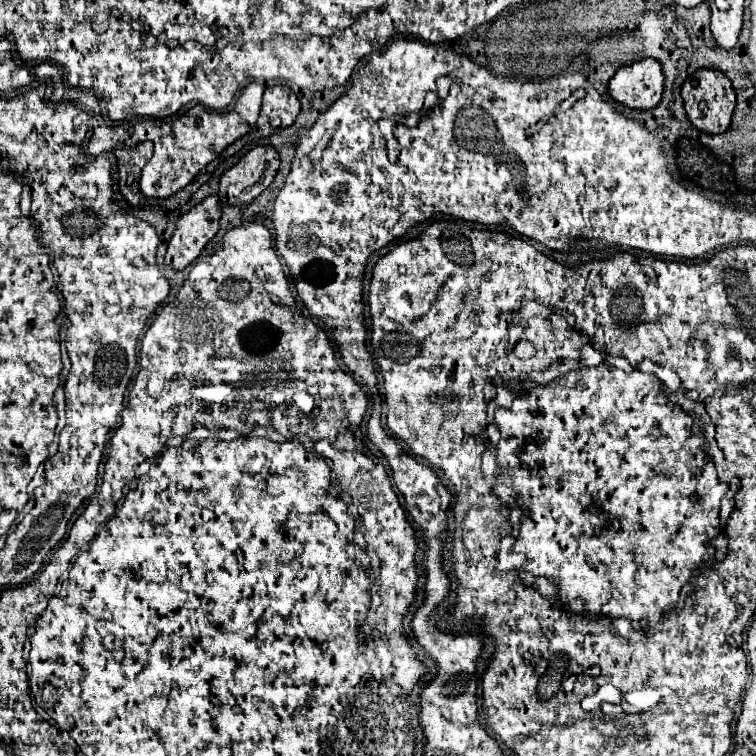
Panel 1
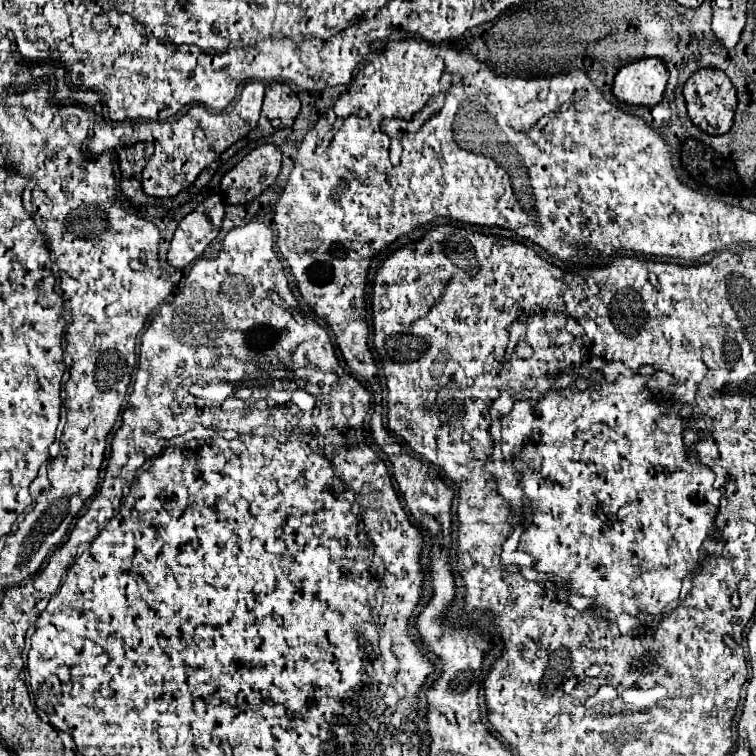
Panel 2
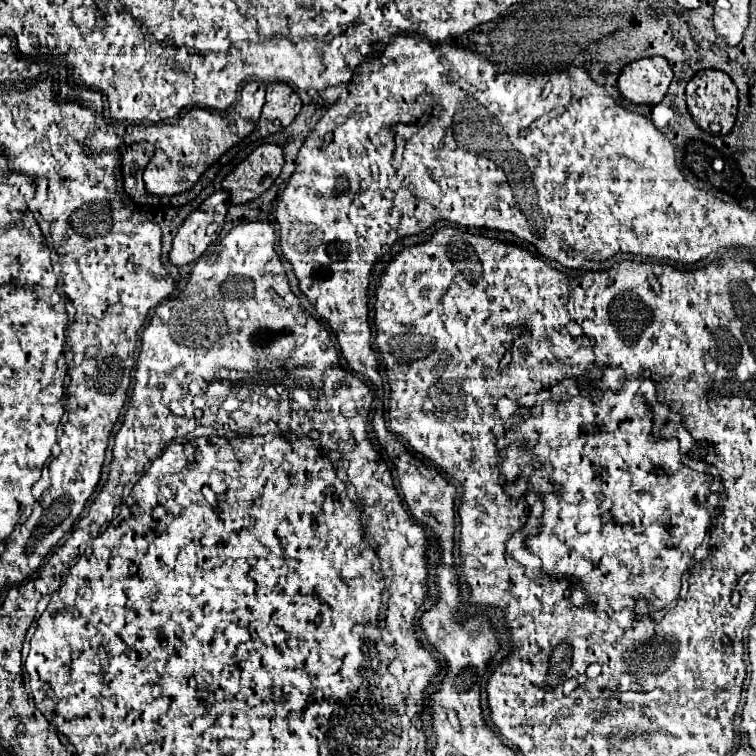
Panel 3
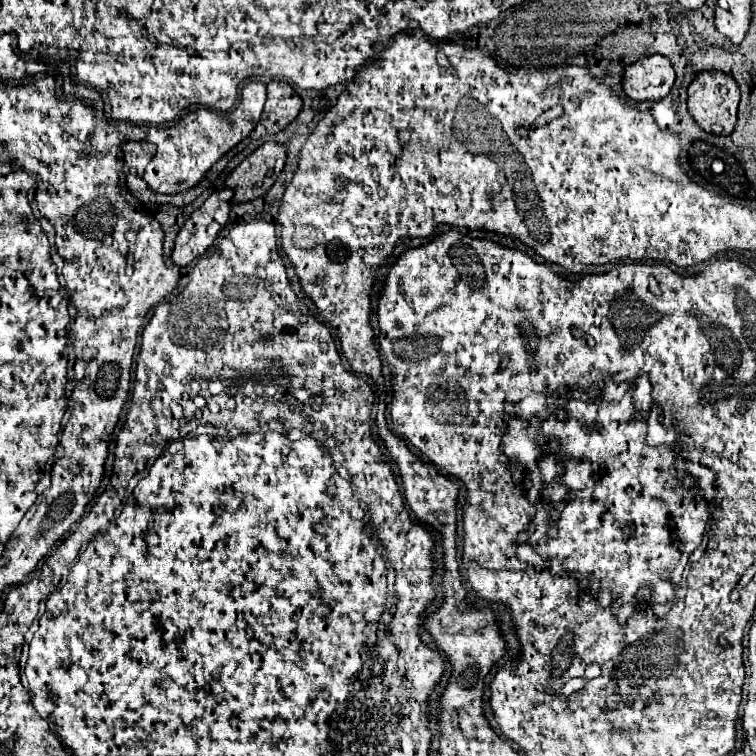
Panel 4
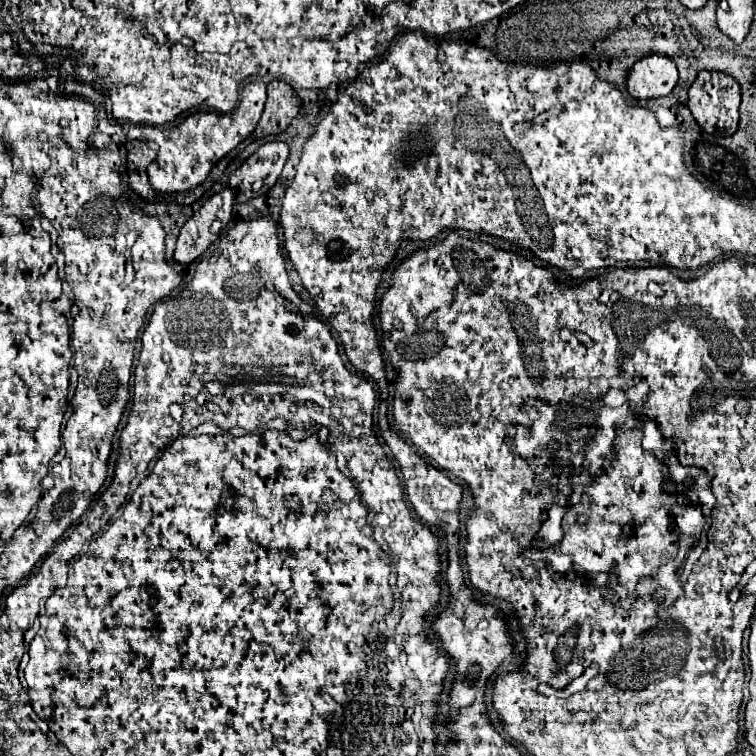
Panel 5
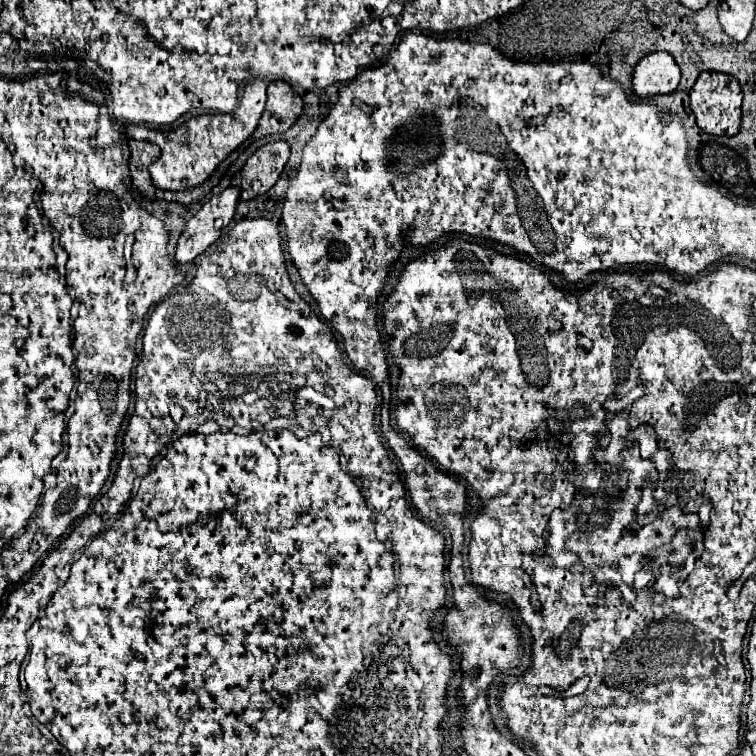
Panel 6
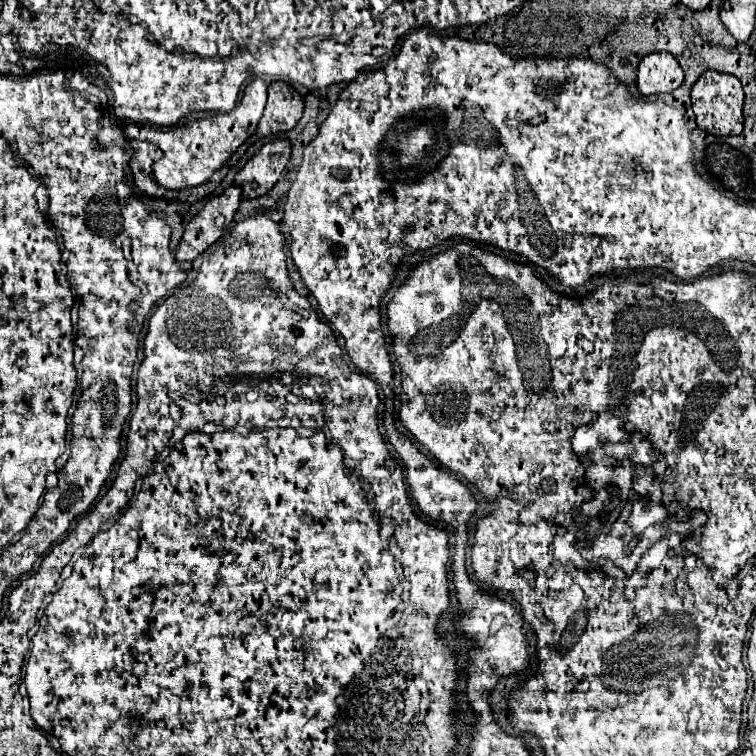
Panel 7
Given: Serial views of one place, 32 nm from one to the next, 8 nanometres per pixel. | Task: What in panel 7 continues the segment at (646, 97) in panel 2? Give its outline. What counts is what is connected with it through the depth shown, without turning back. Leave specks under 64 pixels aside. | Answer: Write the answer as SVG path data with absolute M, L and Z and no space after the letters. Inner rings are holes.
M654 52L638 66L638 90L644 96L674 92L684 82L684 70L670 52Z

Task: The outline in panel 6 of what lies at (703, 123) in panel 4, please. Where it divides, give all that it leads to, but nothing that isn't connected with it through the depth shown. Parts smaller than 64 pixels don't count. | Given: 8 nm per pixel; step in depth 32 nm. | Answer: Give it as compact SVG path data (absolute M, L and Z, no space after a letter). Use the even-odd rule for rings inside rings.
M702 72L690 90L690 108L696 116L696 124L704 132L714 136L734 136L740 132L740 122L742 122L740 106L742 106L740 82L728 74Z

